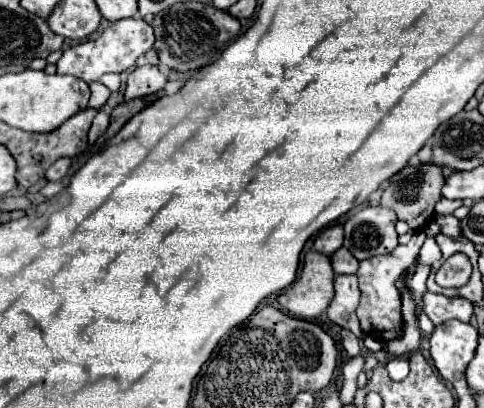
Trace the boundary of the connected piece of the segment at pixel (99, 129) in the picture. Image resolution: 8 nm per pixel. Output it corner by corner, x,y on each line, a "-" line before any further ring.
99,111
91,124
88,132
88,144
94,145
96,140
106,132
110,124
110,117
103,111

